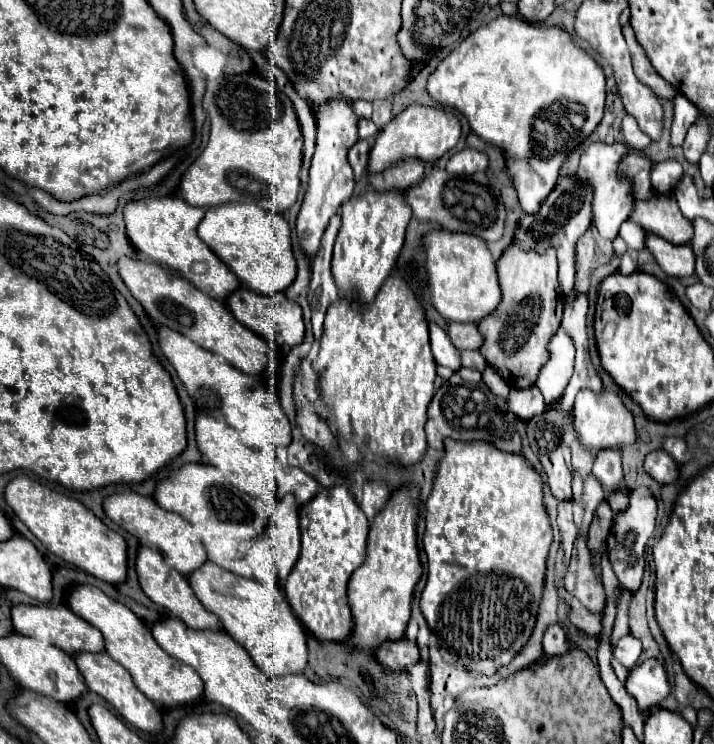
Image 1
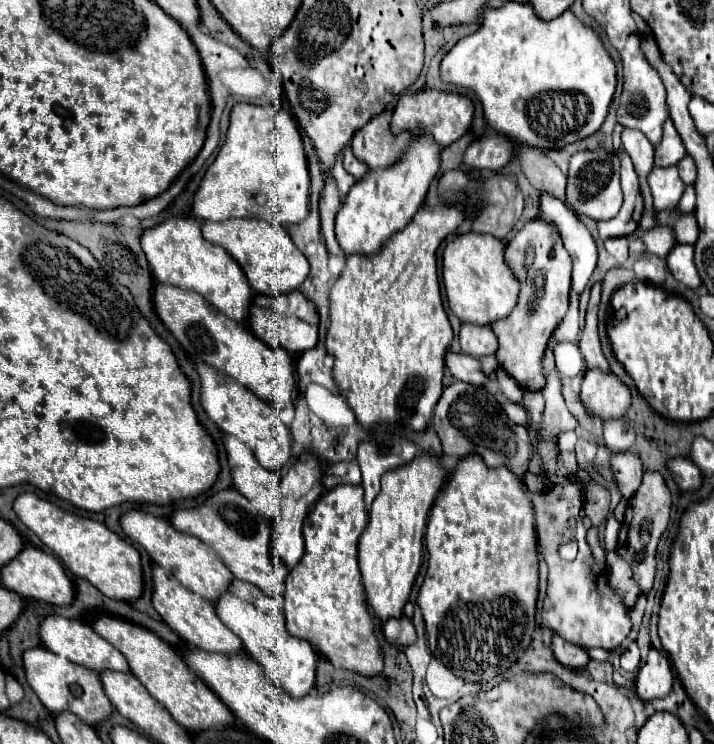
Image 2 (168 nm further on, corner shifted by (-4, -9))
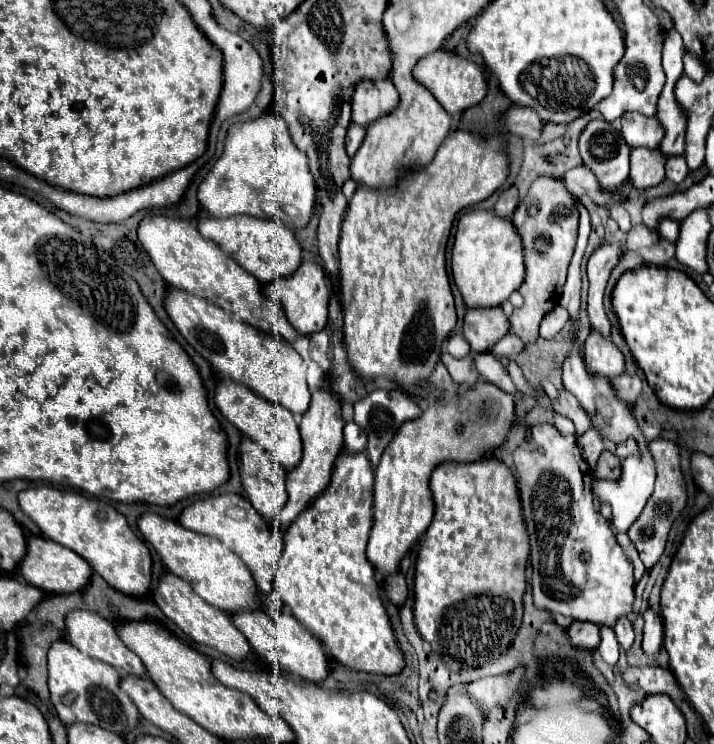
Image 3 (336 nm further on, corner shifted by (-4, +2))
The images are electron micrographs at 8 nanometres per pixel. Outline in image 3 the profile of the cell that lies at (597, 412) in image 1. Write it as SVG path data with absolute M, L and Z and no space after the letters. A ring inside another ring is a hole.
M590 330L586 344L584 344L584 360L590 372L598 372L604 374L608 378L620 376L626 368L624 368L624 356L618 350L618 346L600 336L600 332Z

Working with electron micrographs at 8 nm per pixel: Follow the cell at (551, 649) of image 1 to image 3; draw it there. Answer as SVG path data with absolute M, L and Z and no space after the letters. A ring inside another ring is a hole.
M572 622L572 626L568 628L568 636L574 646L594 650L600 644L600 626L588 622Z

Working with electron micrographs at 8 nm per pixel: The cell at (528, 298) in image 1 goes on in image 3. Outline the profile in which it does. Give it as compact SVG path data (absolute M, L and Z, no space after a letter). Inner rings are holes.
M540 176L532 182L526 198L518 204L512 214L514 226L524 240L526 256L526 280L520 286L524 304L514 310L510 316L510 332L520 336L526 344L532 344L538 338L540 320L556 306L556 284L560 282L560 292L566 280L566 270L572 258L572 248L576 244L578 232L578 212L576 198L566 190L564 182L554 176Z

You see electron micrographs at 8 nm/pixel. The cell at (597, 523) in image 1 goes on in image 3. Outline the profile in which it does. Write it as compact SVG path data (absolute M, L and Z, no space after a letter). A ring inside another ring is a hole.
M604 450L598 458L596 474L600 480L619 480L622 474L622 462L608 450Z

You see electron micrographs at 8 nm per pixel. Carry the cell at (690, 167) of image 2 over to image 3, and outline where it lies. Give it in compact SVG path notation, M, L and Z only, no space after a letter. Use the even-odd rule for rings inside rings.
M668 156L666 160L666 182L680 184L688 174L688 166L684 156Z

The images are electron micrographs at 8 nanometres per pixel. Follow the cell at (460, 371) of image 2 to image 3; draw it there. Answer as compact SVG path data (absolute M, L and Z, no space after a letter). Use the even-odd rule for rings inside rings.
M488 352L474 354L474 364L476 364L478 372L482 374L482 378L484 378L486 382L496 384L500 390L504 390L504 392L512 394L516 400L520 400L520 392L518 392L518 388L514 386L512 378L510 378L510 374L508 374L508 370L506 370L506 366L504 366L496 356L492 356L492 354L488 354Z

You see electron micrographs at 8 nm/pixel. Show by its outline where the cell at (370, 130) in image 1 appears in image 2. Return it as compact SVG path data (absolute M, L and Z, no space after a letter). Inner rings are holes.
M390 113L376 115L352 139L352 153L368 165L368 169L386 169L396 165L408 151L412 139L410 135L392 137L390 133Z

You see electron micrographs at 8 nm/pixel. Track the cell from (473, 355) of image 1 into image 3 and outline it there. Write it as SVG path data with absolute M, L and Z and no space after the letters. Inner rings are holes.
M506 334L502 340L498 340L492 348L494 356L498 358L506 358L506 356L514 356L514 354L520 354L524 352L526 344L518 338L518 336L512 336L512 334Z

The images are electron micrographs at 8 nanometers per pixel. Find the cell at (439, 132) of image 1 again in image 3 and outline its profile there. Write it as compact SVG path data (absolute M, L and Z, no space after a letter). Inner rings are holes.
M438 48L436 52L424 56L414 68L414 78L422 82L450 114L464 112L466 108L478 104L488 90L488 80L484 76L484 70L476 62L446 48Z

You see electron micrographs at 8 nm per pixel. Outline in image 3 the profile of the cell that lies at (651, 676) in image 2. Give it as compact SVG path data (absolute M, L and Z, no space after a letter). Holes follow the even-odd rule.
M648 608L644 612L644 642L642 642L642 648L648 654L658 654L660 646L662 646L662 620L652 608Z

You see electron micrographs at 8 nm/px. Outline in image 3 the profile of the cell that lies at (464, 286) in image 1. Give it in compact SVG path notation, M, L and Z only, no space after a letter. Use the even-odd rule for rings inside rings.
M468 210L460 216L454 236L454 248L452 248L452 278L458 286L464 302L468 308L488 308L488 306L500 306L508 300L508 296L520 288L524 282L524 250L520 234L516 232L516 226L512 224L512 218L508 216L496 216L492 210Z

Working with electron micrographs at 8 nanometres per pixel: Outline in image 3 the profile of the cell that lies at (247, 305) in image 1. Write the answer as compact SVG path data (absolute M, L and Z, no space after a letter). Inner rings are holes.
M304 258L300 268L296 270L294 276L290 278L280 278L272 284L266 286L266 294L272 302L280 304L288 322L304 336L304 334L314 334L314 332L320 332L326 322L328 322L328 302L330 302L330 294L332 294L332 288L328 284L328 276L322 268L322 264L310 260L310 258Z

